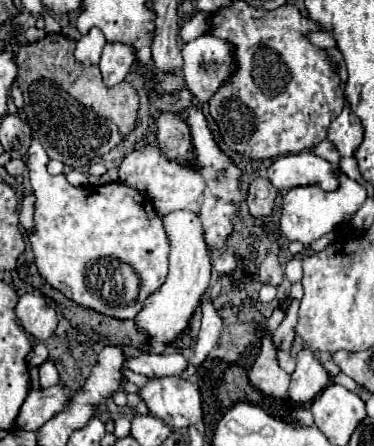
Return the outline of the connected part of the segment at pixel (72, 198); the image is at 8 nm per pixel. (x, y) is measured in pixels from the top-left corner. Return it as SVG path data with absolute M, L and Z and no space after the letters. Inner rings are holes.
M32 137L28 171L32 193L36 197L36 233L28 235L28 239L40 275L78 305L116 319L134 319L144 309L146 299L164 285L168 275L170 245L160 217L154 209L150 217L144 209L146 197L124 183L74 187L66 177L50 175L46 163L48 155L44 147ZM120 261L134 261L134 271L138 275L150 275L150 285L140 281L142 295L138 295L134 303L126 301L126 295L112 287L112 277Z

